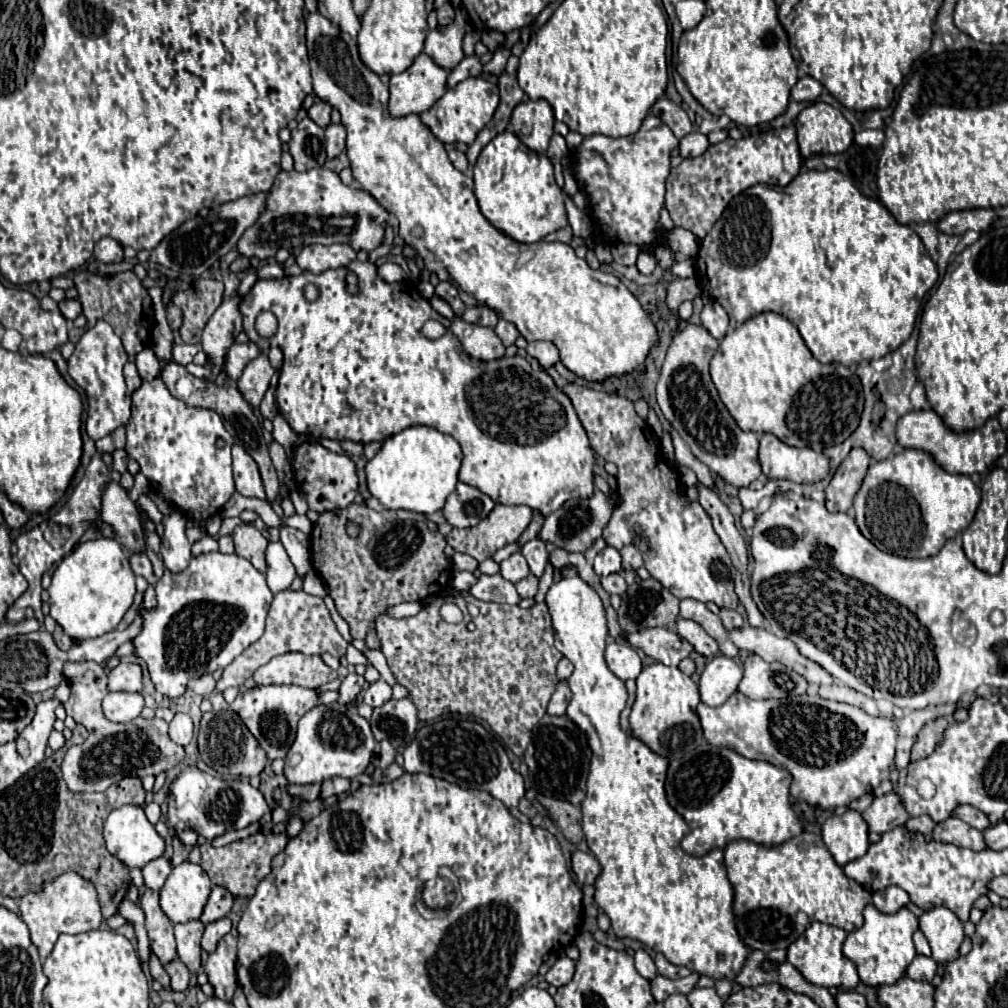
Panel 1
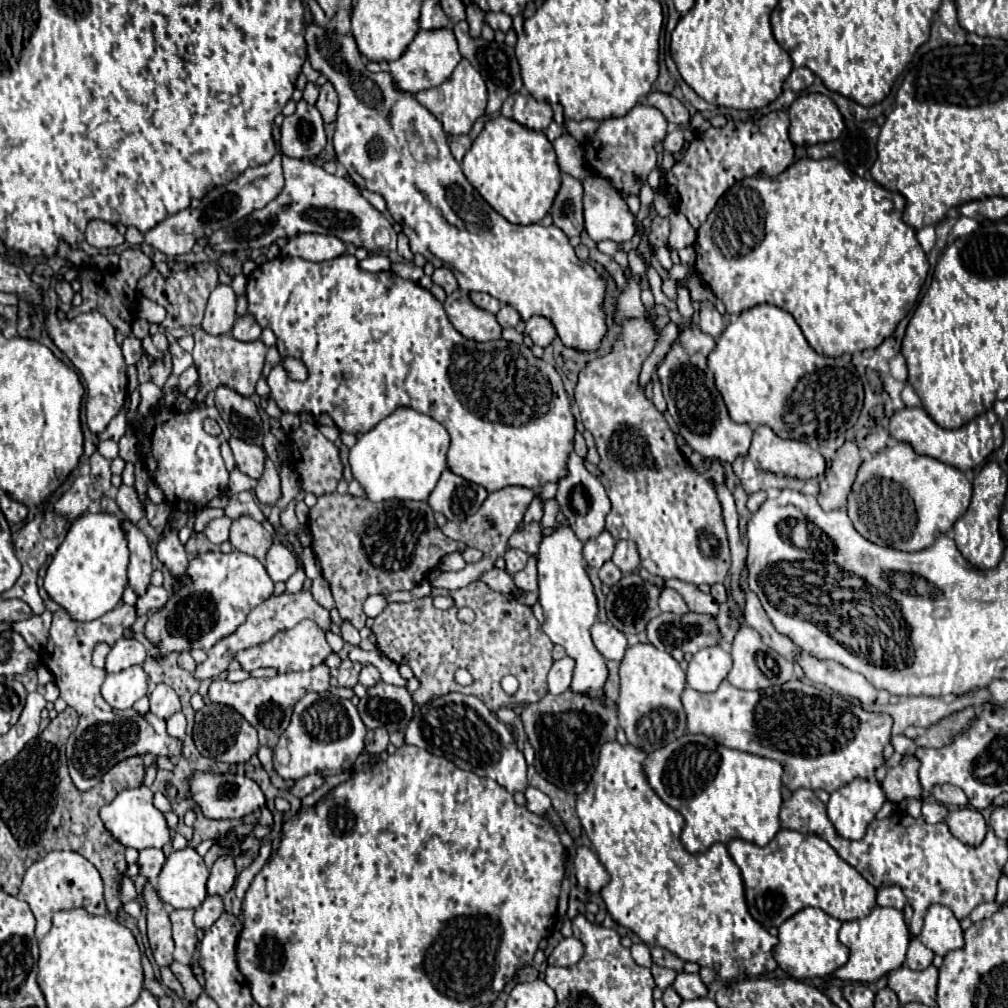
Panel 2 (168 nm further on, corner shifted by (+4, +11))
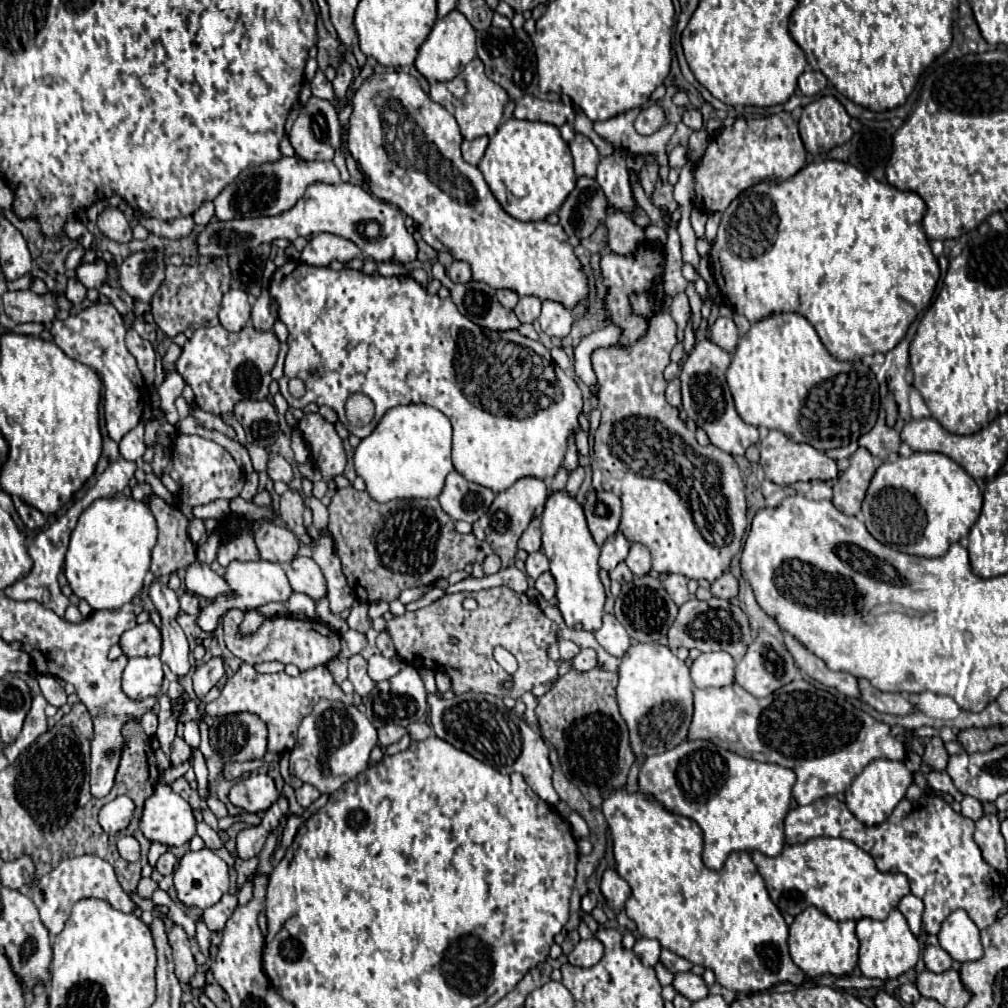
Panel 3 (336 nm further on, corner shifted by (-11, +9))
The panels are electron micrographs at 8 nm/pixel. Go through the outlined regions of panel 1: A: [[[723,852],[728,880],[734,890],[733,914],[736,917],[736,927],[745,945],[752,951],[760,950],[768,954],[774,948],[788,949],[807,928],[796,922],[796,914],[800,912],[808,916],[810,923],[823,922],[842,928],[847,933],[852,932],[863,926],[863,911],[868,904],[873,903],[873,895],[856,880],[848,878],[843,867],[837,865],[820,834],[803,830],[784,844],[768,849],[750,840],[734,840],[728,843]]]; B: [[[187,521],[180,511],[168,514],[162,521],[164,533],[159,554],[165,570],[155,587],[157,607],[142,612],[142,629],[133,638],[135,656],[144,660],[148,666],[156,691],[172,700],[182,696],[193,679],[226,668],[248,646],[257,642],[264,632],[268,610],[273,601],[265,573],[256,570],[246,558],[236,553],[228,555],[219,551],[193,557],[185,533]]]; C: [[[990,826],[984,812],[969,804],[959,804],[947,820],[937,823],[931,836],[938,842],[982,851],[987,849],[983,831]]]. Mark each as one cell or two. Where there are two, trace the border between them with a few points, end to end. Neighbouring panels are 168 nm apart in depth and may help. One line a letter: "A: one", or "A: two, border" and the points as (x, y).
A: one
B: two, border (193, 557), (180, 571), (173, 572), (167, 568), (165, 569)
C: two, border (950, 815), (962, 819), (982, 831)

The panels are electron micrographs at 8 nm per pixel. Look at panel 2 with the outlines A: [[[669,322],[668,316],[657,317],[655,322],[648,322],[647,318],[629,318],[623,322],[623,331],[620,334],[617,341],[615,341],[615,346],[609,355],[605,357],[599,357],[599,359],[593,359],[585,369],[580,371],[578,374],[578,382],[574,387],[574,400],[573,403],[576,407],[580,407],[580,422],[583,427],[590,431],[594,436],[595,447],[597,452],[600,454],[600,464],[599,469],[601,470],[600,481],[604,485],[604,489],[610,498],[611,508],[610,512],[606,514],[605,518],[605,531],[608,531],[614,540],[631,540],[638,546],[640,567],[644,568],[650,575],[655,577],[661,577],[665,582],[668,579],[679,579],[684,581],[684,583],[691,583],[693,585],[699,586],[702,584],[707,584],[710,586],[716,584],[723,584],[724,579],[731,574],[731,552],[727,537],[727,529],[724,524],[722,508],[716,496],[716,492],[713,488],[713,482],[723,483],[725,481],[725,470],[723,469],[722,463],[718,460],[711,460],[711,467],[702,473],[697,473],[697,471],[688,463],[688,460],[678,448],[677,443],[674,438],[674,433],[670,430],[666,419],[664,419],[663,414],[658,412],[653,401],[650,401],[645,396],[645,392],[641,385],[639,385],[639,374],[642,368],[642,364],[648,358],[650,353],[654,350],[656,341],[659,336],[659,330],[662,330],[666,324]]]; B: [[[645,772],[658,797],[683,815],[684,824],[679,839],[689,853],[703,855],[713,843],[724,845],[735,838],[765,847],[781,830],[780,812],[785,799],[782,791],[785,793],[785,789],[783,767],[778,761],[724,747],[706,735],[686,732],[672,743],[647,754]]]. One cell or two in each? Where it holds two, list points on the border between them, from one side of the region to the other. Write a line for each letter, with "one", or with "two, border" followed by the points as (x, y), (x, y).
A: one
B: one

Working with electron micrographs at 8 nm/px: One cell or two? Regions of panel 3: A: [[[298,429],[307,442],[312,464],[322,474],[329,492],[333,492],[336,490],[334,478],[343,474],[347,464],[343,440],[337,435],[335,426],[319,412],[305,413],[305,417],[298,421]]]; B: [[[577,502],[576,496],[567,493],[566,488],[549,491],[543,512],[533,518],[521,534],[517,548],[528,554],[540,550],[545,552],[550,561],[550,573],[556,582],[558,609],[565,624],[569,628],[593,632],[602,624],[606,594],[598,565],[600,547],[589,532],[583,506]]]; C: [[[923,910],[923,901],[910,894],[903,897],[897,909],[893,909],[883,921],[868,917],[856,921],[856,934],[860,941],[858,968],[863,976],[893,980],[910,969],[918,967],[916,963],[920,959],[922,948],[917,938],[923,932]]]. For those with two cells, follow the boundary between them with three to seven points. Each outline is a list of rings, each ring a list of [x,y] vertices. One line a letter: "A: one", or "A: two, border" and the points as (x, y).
A: one
B: two, border (540, 516), (539, 527), (542, 549)
C: two, border (898, 908), (908, 924), (908, 929), (916, 938)

